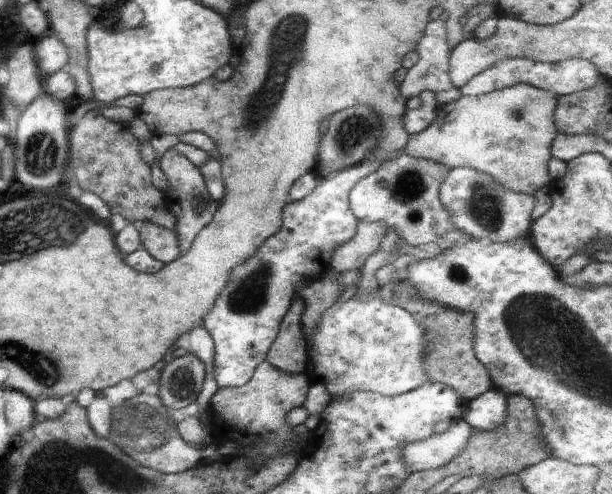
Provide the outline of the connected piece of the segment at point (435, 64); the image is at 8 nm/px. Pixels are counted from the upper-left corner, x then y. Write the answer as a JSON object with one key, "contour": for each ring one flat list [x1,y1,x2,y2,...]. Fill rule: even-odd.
{"contour":[[428,22,424,34,415,45,418,62,408,69,404,82,399,86,404,99,419,97,422,91,448,92,453,86,449,77,448,64,452,54,446,38,445,22]]}

